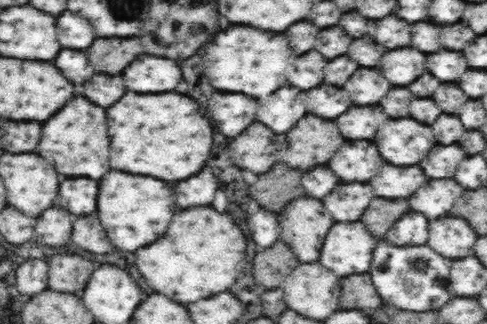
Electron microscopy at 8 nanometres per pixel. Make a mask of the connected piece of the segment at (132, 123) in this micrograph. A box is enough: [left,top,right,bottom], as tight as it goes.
[108,91,212,179]

